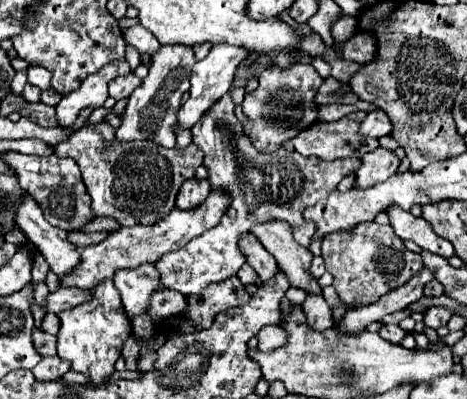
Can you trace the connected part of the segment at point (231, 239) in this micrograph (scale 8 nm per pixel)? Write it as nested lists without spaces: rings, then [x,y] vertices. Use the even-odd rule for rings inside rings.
[[[230,95],[220,97],[210,107],[210,111],[200,117],[200,121],[192,127],[192,135],[194,143],[204,153],[204,165],[210,173],[210,185],[216,189],[226,189],[232,195],[232,205],[226,209],[214,229],[202,233],[200,237],[194,237],[178,251],[164,253],[156,261],[156,269],[164,287],[174,289],[182,295],[200,293],[208,283],[218,283],[234,277],[246,263],[246,257],[242,257],[238,249],[238,239],[256,223],[284,219],[292,223],[294,239],[302,239],[302,245],[308,247],[314,225],[304,221],[302,211],[306,209],[306,205],[324,201],[330,191],[334,191],[336,185],[348,175],[348,171],[356,171],[360,165],[360,159],[324,161],[320,157],[302,157],[300,153],[286,149],[278,149],[272,155],[258,153],[242,135],[242,123],[234,115],[234,103]]]

